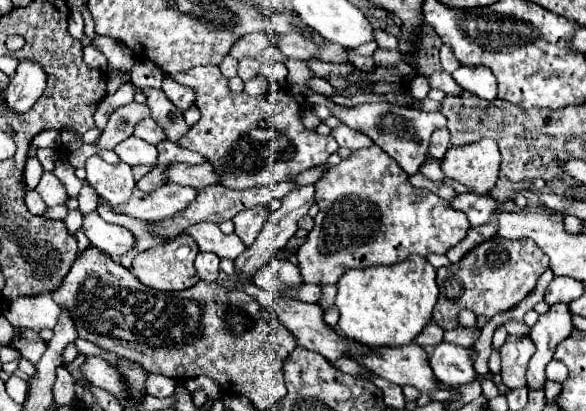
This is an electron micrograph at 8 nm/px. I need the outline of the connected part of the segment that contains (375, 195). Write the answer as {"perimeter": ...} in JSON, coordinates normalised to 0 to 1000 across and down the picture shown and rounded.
{"perimeter":[[[642,353],[604,367],[594,387],[560,411],[536,450],[546,513],[522,591],[509,606],[509,650],[519,689],[573,693],[590,659],[608,650],[672,645],[700,620],[761,616],[802,557],[788,513],[771,509],[765,489],[737,465],[703,455],[683,401]]]}

